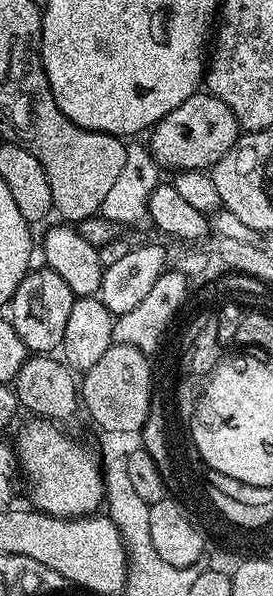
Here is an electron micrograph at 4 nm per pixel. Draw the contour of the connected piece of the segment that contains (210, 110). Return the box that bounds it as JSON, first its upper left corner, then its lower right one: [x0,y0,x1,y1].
[148,92,240,172]

